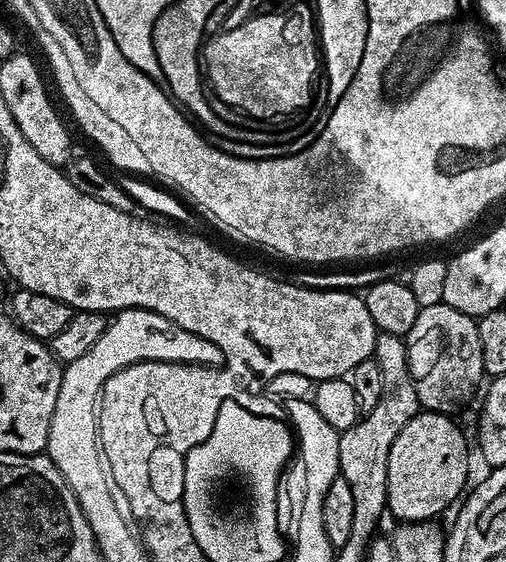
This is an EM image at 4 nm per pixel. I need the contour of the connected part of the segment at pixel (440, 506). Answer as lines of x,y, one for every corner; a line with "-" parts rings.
421,410
419,416
415,419
410,420
408,424
406,425
406,429
402,429
402,433
398,433
398,437
394,437
394,445
390,445
390,465
388,466
388,509
387,514
389,516
393,515
394,518
396,518
396,521
399,520
400,523
422,523
425,522
429,517
436,517
432,515
440,515
444,511
444,507
448,507
452,503
452,499
459,500
462,495
462,490
460,491
460,483
464,483
468,479
468,447
464,443
460,443
460,431
456,427
452,427
451,423
452,419
446,417
446,415
442,412
434,412
434,411
427,411
427,410

